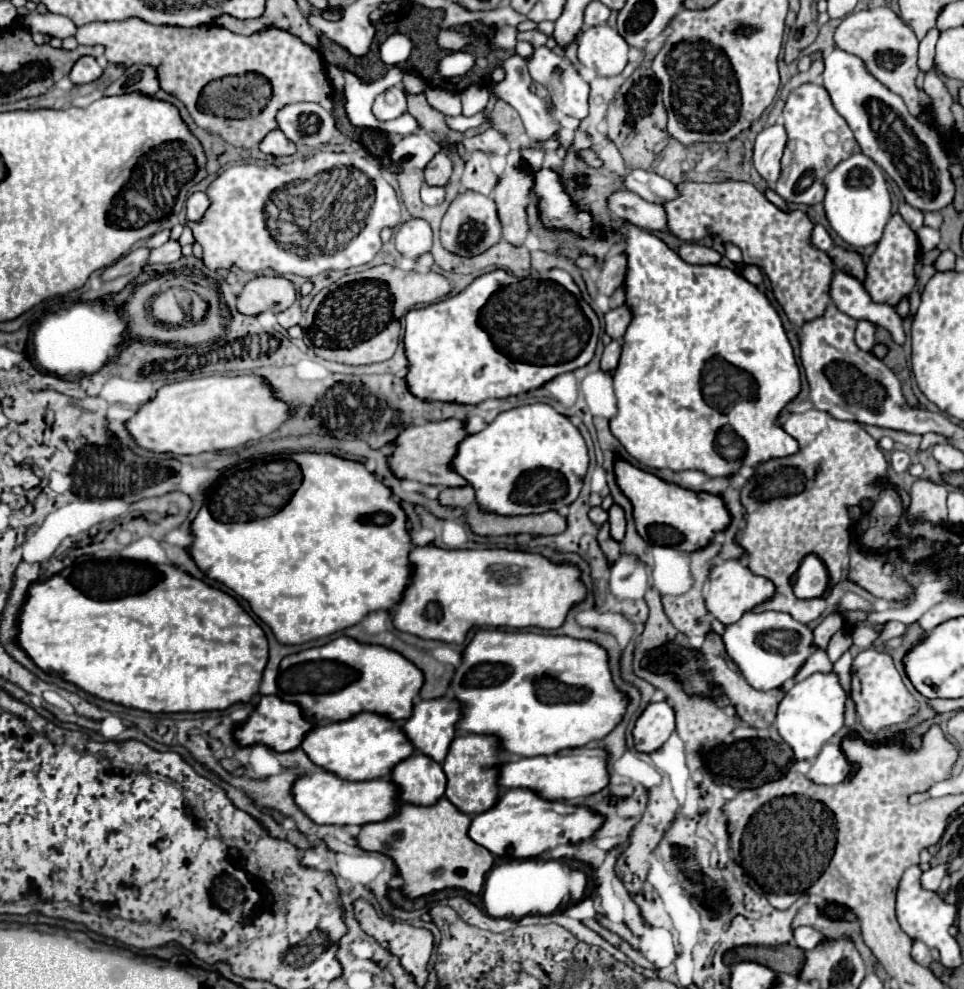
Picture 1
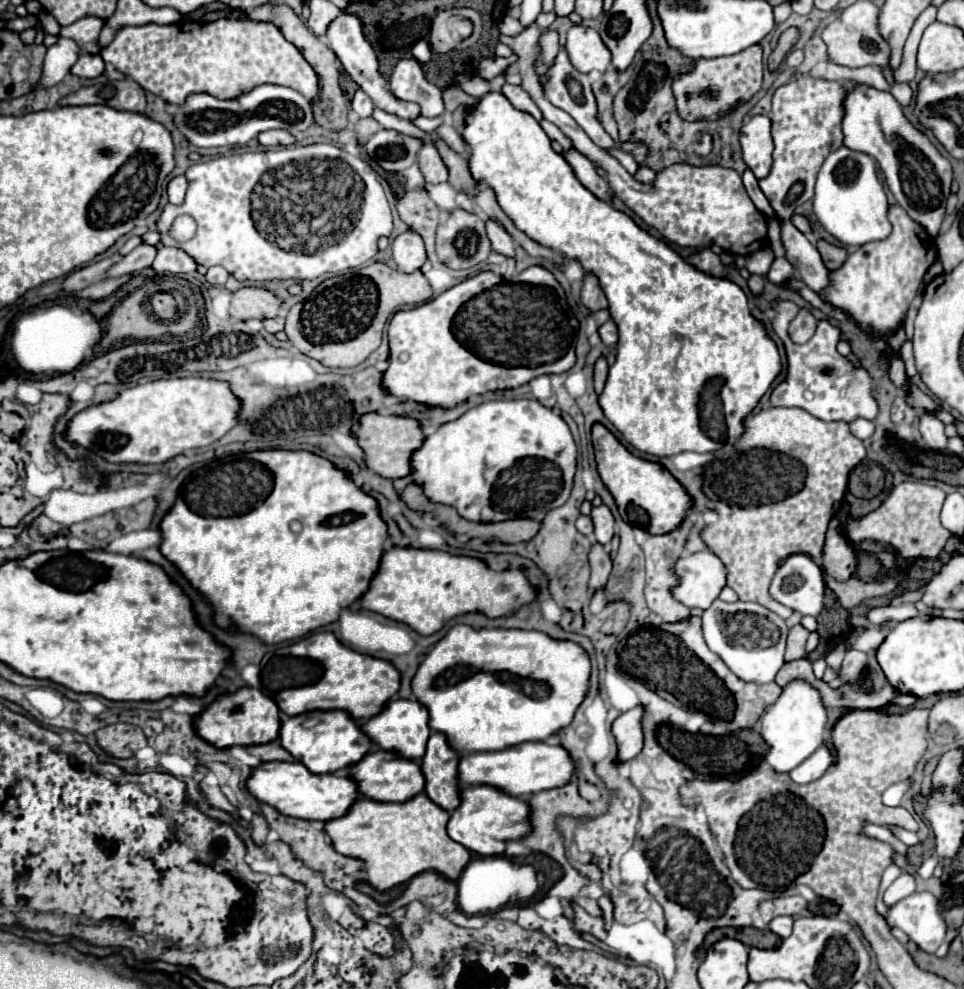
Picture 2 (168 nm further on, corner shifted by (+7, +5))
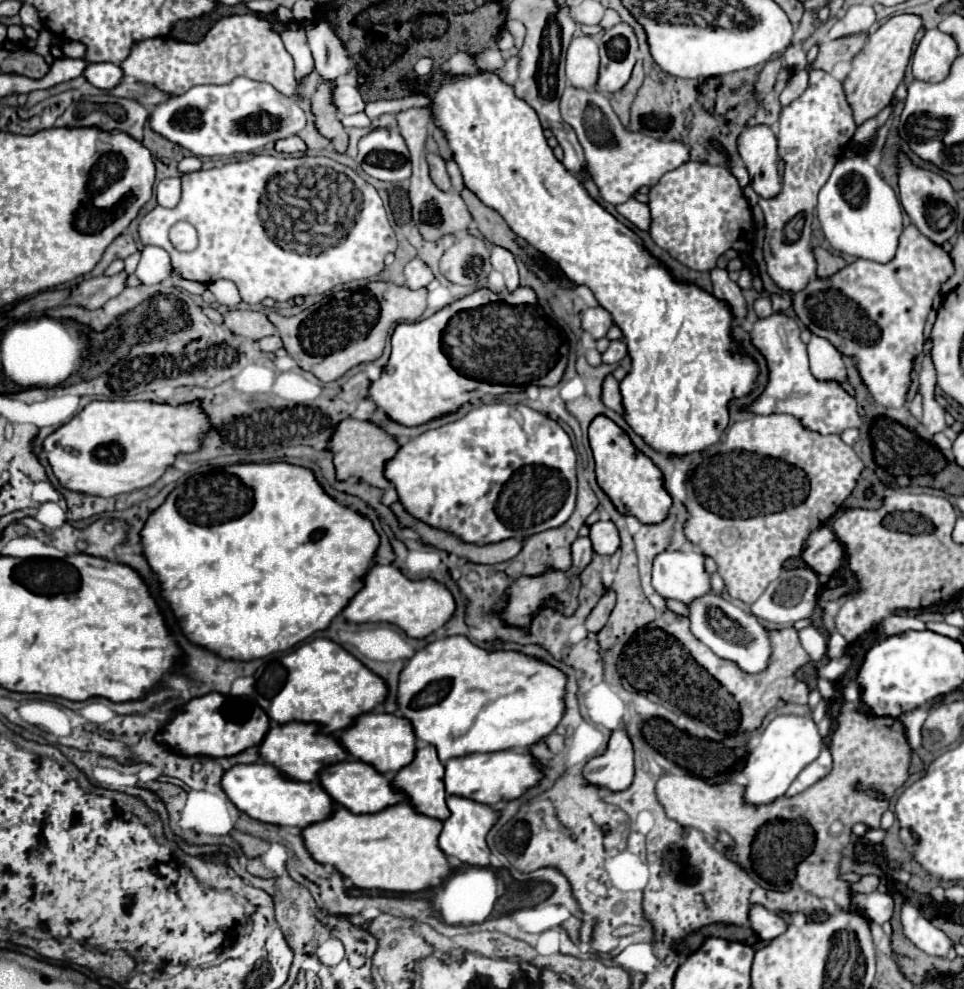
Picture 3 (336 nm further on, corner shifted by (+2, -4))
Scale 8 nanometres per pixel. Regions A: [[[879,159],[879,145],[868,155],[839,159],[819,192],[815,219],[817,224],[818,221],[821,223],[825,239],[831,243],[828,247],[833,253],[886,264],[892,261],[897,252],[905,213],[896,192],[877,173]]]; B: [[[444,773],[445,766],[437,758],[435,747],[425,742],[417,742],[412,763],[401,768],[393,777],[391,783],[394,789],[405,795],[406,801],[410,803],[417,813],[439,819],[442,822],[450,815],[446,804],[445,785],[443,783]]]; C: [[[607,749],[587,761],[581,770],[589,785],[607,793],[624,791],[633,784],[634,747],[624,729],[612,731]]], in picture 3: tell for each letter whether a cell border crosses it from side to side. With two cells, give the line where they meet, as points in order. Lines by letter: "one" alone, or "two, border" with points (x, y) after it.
A: one
B: one
C: one

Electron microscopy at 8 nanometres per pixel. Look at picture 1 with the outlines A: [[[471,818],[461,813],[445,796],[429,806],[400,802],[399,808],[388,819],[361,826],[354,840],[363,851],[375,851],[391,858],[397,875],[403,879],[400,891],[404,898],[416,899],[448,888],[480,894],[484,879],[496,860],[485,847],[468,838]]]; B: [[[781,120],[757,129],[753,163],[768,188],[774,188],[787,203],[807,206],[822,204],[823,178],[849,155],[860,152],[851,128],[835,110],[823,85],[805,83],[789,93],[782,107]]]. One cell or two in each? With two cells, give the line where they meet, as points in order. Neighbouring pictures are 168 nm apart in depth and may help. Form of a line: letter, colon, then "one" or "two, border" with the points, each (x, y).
A: one
B: two, border (782, 120), (786, 133), (786, 143), (780, 157), (780, 171), (773, 185), (774, 187)

